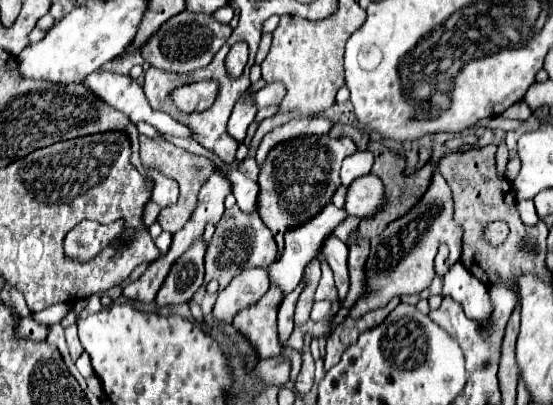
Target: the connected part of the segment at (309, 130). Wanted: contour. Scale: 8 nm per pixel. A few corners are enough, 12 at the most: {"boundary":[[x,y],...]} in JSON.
{"boundary":[[294,118],[268,132],[256,152],[264,164],[272,146],[292,136],[328,134],[328,118]]}

